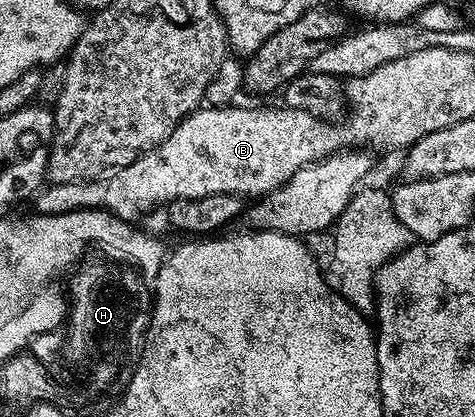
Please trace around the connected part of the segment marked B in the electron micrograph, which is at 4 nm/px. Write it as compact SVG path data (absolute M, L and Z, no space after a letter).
M238 104L195 109L175 127L172 135L121 169L88 181L47 184L37 194L37 212L60 215L77 209L104 209L122 221L134 223L138 213L146 213L157 205L165 207L176 199L221 193L257 199L292 179L296 171L310 162L347 147L387 145L401 150L414 144L414 133L338 133L329 120L304 109L245 109Z

